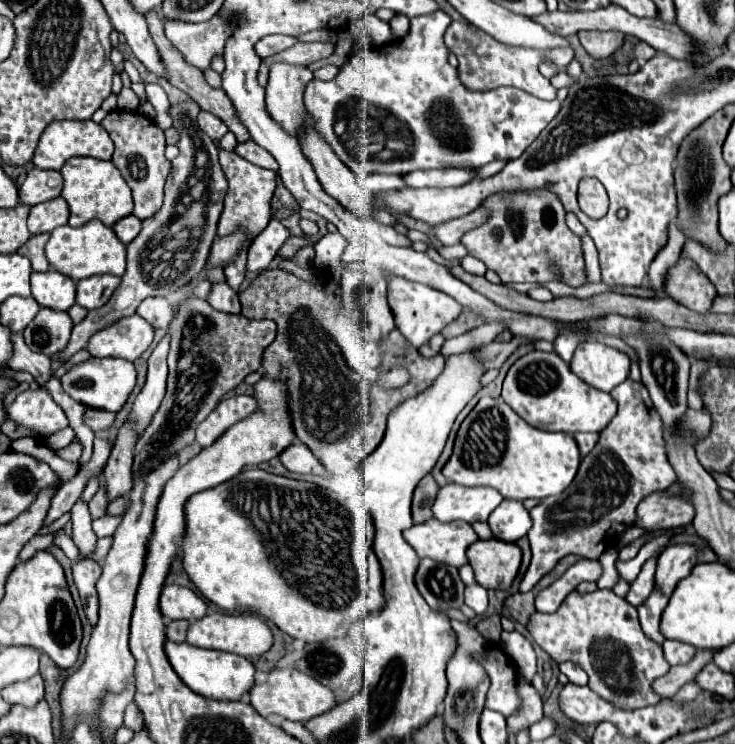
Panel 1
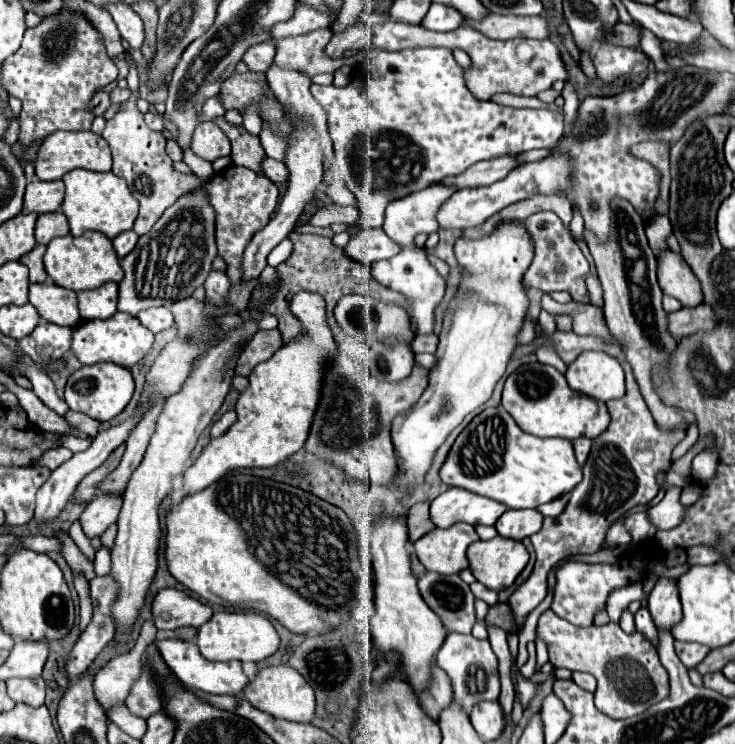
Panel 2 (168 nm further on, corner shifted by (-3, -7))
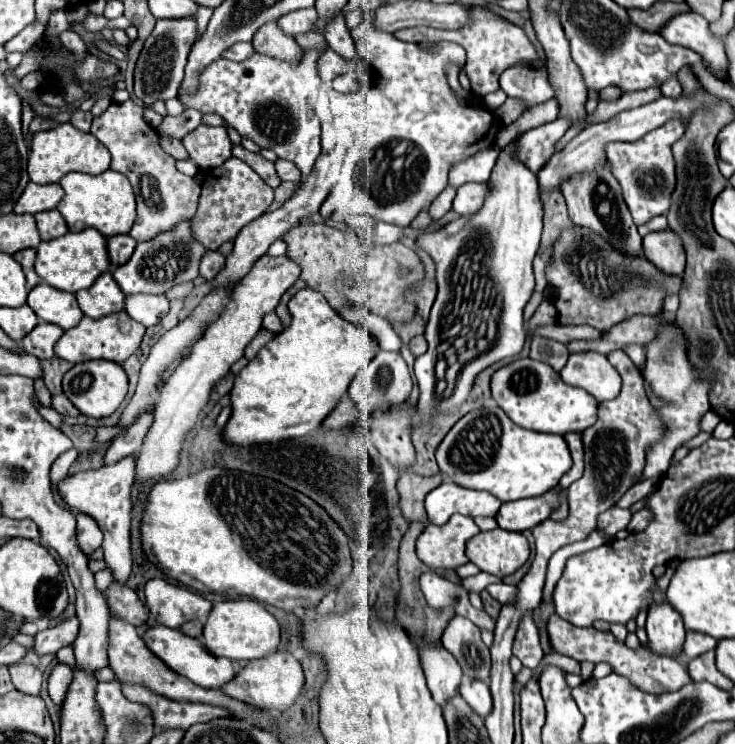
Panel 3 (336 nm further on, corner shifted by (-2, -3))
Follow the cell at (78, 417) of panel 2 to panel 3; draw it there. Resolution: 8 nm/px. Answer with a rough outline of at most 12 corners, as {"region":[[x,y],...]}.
{"region":[[55,395],[51,407],[61,415],[81,415],[65,395]]}

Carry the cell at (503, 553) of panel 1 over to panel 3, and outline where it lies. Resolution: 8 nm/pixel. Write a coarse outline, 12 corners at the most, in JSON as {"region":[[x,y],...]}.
{"region":[[493,529],[467,541],[467,557],[503,579],[529,559],[521,533]]}

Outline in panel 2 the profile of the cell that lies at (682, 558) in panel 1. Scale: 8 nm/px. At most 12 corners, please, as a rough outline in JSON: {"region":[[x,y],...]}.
{"region":[[658,579],[648,597],[656,629],[680,623],[674,579]]}

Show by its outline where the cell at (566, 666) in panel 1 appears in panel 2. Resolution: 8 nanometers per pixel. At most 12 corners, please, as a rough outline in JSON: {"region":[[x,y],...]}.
{"region":[[574,673],[572,681],[586,691],[596,691],[590,673]]}

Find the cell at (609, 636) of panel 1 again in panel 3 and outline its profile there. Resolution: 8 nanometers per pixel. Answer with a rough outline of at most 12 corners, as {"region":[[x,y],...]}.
{"region":[[551,615],[549,641],[659,695],[691,683],[675,659]]}

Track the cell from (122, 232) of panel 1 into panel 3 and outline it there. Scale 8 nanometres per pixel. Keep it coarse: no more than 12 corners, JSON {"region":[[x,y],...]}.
{"region":[[131,235],[109,237],[107,251],[113,267],[133,255]]}

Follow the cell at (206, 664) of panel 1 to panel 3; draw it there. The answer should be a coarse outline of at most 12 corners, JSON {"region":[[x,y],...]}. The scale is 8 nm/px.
{"region":[[165,625],[143,633],[147,647],[199,687],[219,689],[235,675],[231,659]]}

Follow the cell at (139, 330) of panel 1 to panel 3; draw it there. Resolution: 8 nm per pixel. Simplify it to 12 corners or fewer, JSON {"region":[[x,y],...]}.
{"region":[[125,311],[83,317],[63,333],[57,357],[123,363],[145,325]]}

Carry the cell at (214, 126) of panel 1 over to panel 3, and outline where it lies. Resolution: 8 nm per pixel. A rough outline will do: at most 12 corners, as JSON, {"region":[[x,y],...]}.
{"region":[[199,125],[183,145],[201,169],[231,157],[225,127]]}

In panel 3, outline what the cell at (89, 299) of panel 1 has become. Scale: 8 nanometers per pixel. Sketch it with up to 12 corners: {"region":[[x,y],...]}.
{"region":[[111,273],[75,295],[91,319],[125,307]]}

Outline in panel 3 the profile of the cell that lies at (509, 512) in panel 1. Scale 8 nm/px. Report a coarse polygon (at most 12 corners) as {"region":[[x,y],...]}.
{"region":[[559,487],[539,499],[503,503],[497,523],[525,531],[559,503]]}

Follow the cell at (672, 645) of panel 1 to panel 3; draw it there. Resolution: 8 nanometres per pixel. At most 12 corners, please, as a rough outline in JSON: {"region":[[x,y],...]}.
{"region":[[687,631],[683,655],[691,661],[717,647],[709,635]]}

